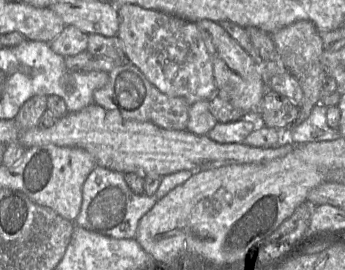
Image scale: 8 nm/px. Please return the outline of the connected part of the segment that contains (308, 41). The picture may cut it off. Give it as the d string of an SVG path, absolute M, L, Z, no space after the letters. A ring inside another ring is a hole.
M307 20L296 21L271 34L276 46L278 60L294 75L303 89L303 101L300 112L294 125L305 121L315 105L320 102L320 91L326 73L321 65L320 58L325 49L322 34L316 26Z

